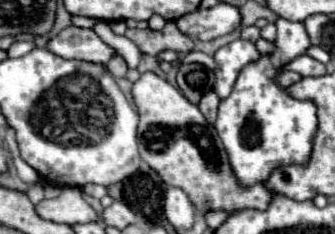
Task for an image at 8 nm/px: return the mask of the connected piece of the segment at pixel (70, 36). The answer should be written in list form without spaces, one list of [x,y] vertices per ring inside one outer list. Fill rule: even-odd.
[[[70,26],[48,42],[48,50],[62,58],[78,58],[86,62],[108,64],[118,52],[104,44],[94,30]]]

